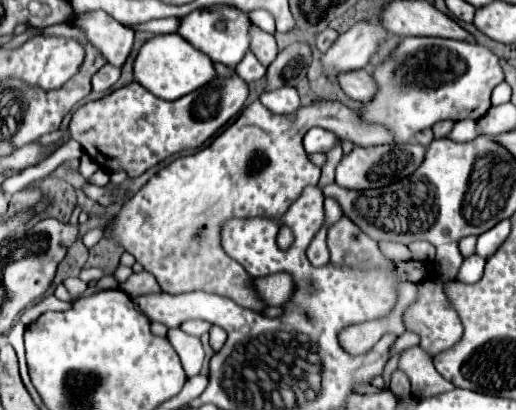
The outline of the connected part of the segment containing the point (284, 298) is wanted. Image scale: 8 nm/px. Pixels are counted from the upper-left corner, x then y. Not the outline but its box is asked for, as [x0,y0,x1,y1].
[254,272,294,306]

